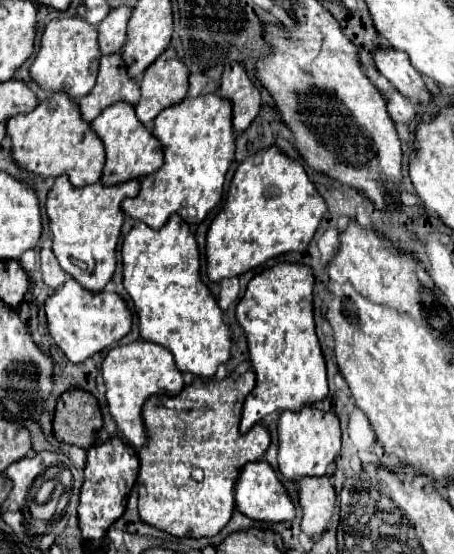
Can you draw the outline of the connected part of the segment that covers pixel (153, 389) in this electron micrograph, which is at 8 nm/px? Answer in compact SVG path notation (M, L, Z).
M132 342L126 346L112 348L102 362L102 376L106 382L106 402L112 418L116 420L120 436L134 446L134 450L142 448L146 442L146 428L140 418L142 404L154 394L168 394L176 396L184 388L182 372L174 366L174 356L164 346L154 342Z

